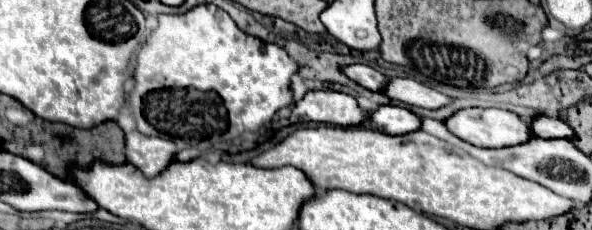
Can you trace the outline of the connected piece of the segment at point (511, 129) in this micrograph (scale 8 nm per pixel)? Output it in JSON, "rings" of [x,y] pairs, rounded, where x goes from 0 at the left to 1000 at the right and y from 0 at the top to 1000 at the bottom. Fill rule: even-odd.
{"rings":[[[785,470],[785,478],[775,478],[765,504],[758,504],[752,522],[752,548],[758,557],[758,574],[775,591],[779,609],[785,609],[799,635],[813,635],[813,643],[870,635],[870,626],[887,617],[897,591],[894,548],[883,522],[877,522],[873,496],[867,496],[860,478],[846,478],[846,470]]]}

